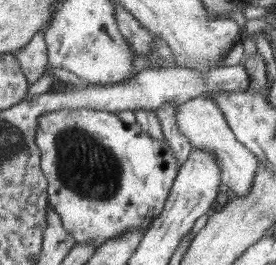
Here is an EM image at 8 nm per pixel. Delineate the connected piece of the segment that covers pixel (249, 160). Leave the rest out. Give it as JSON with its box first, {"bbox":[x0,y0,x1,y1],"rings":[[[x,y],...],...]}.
{"bbox":[177,96,260,197],"rings":[[[209,96],[195,97],[177,108],[177,123],[183,134],[191,139],[192,149],[211,149],[217,155],[217,163],[221,167],[222,183],[233,195],[249,197],[251,195],[260,161],[239,138],[233,128],[229,126],[225,112],[215,100]]]}

